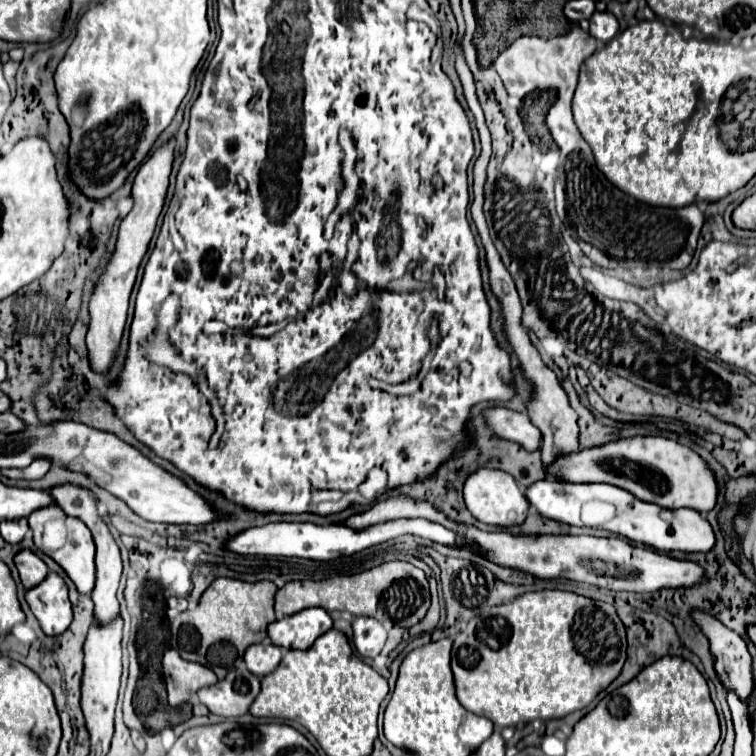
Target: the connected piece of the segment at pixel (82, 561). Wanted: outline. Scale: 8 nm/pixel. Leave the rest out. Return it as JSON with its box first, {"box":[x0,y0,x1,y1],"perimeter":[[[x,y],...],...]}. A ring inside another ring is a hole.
{"box":[29,505,95,595],"perimeter":[[[51,505],[31,513],[29,527],[33,531],[35,547],[63,567],[63,571],[69,575],[81,595],[91,595],[95,585],[95,545],[85,523],[75,517],[67,517],[61,507]]]}

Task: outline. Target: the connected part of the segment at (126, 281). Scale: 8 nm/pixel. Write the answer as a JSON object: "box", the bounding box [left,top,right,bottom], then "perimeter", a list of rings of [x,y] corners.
{"box":[87,145,173,371],"perimeter":[[[169,145],[159,147],[151,159],[147,159],[141,167],[139,173],[135,177],[133,183],[133,201],[135,207],[131,209],[131,213],[121,221],[119,227],[119,235],[115,241],[115,251],[103,271],[103,275],[97,279],[93,293],[89,297],[89,331],[87,331],[87,349],[89,349],[89,361],[93,371],[107,371],[111,367],[113,355],[119,347],[121,335],[123,335],[123,327],[125,327],[125,319],[127,319],[127,305],[129,305],[129,295],[131,289],[135,285],[135,275],[139,269],[141,259],[147,253],[149,241],[153,237],[155,231],[155,223],[157,217],[163,209],[163,201],[165,201],[165,193],[169,187],[169,173],[171,173],[171,165],[173,165],[173,149]]]}

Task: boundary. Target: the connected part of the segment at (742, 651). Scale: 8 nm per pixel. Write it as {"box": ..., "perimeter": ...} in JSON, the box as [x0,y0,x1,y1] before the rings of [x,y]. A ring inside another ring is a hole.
{"box":[693,611,753,701],"perimeter":[[[693,611],[693,617],[709,637],[711,653],[715,657],[715,671],[721,683],[725,685],[725,689],[735,689],[741,701],[747,701],[749,693],[753,691],[753,677],[751,655],[745,641],[711,615]]]}

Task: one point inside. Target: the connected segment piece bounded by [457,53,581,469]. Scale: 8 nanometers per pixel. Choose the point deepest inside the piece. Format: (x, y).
(548, 408)

